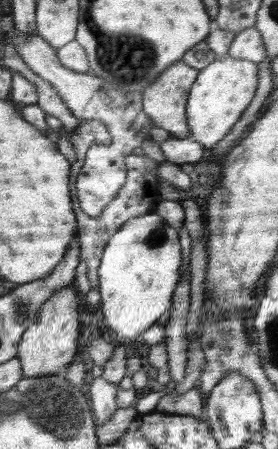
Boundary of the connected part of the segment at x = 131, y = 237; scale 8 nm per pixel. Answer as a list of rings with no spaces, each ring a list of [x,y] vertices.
[[[151,212],[128,222],[112,237],[100,267],[101,310],[104,322],[123,342],[140,338],[144,330],[172,308],[170,298],[180,280],[180,244],[176,228]]]

